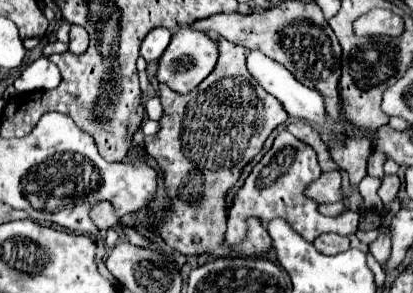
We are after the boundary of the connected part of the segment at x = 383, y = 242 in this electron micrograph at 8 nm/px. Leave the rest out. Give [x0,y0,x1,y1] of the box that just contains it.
[369,227,391,269]

